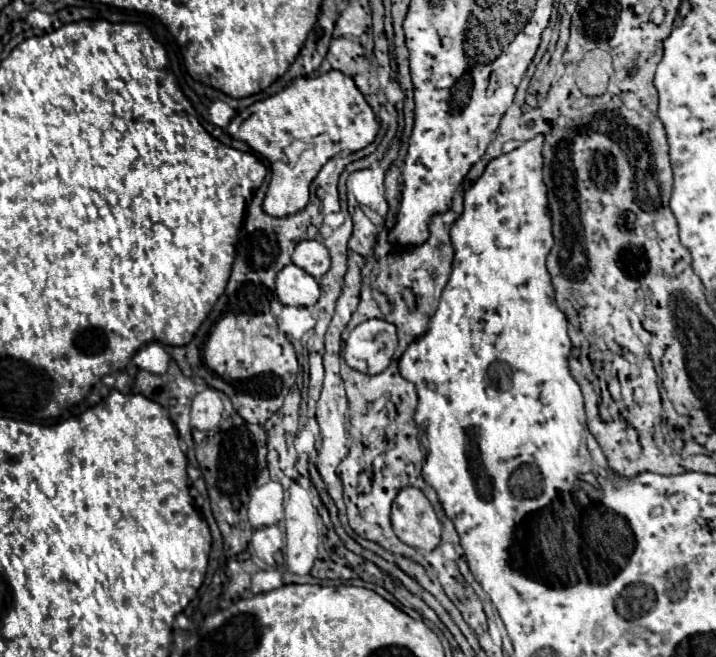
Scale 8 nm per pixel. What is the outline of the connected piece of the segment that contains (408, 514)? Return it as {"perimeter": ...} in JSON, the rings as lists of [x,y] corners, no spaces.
{"perimeter":[[[406,486],[392,504],[392,528],[396,536],[418,550],[432,550],[440,542],[440,520],[422,490]]]}

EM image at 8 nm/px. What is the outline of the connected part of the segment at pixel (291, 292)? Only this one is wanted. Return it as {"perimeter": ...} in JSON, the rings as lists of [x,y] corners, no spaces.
{"perimeter":[[[288,264],[276,276],[276,294],[286,306],[312,306],[320,296],[320,286],[308,272]]]}

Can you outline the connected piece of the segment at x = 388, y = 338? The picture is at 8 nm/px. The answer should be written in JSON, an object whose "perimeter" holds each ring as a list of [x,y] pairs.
{"perimeter":[[[377,318],[358,324],[346,340],[344,360],[350,368],[380,374],[388,368],[396,348],[396,326]]]}

